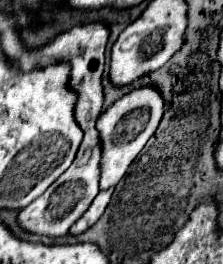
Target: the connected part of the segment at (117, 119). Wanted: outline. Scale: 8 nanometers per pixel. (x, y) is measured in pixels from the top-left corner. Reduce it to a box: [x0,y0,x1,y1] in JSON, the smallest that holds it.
[96,85,164,189]

